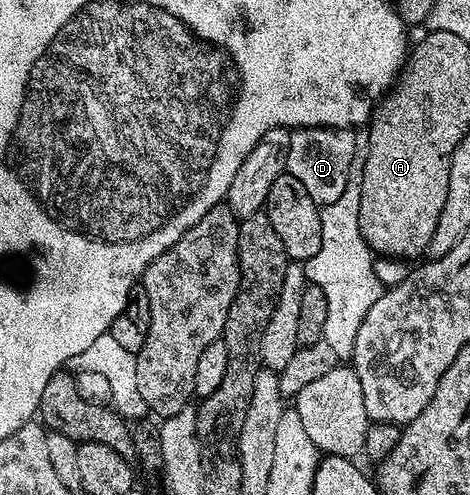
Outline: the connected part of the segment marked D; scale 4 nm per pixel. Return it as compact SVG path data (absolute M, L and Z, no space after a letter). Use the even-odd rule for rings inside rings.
M304 126L289 131L287 162L285 173L296 176L304 184L308 196L321 208L332 204L344 193L344 184L348 184L348 172L356 161L360 142L354 139L353 129L337 130L331 126Z

